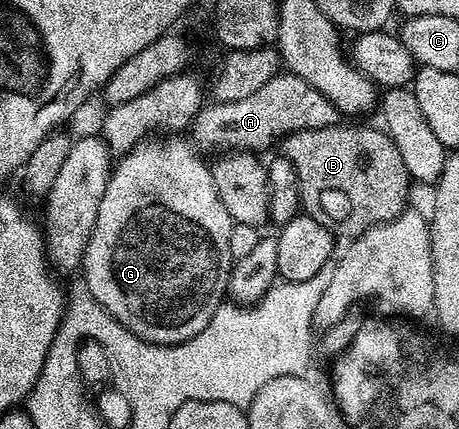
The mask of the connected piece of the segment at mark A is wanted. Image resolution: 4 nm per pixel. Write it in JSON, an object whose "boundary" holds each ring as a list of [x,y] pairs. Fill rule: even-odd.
{"boundary":[[[284,71],[278,76],[269,78],[269,82],[265,82],[265,86],[261,86],[261,90],[257,90],[257,94],[249,94],[249,98],[237,98],[237,102],[208,103],[196,114],[195,123],[191,125],[189,132],[192,137],[203,136],[203,140],[207,144],[215,144],[219,140],[223,150],[242,150],[259,154],[262,153],[262,148],[269,147],[274,140],[282,141],[293,132],[333,126],[340,123],[340,120],[341,113],[337,110],[337,106],[333,106],[333,102],[329,102],[329,98],[325,98],[325,94],[321,94],[321,90],[309,86],[309,82],[305,82],[305,78],[297,78],[292,72]]]}

